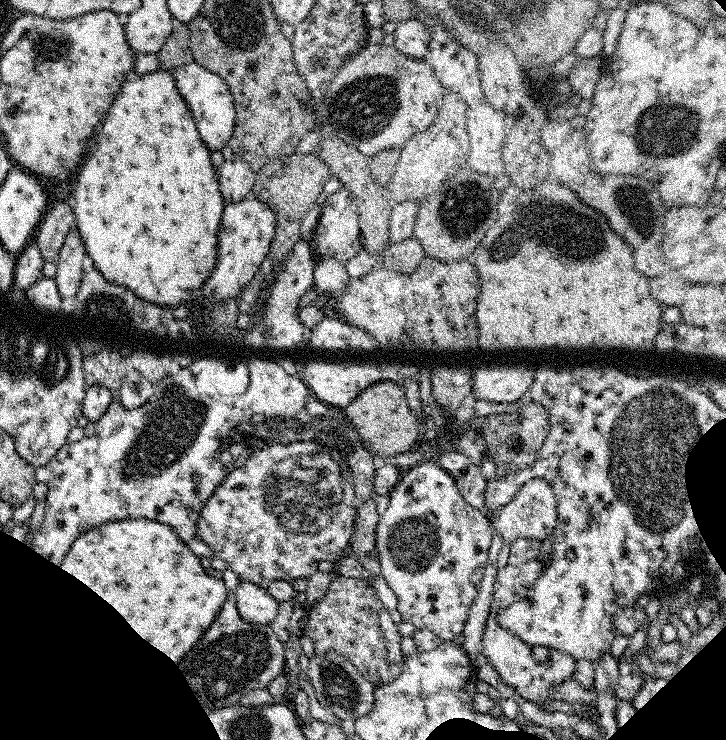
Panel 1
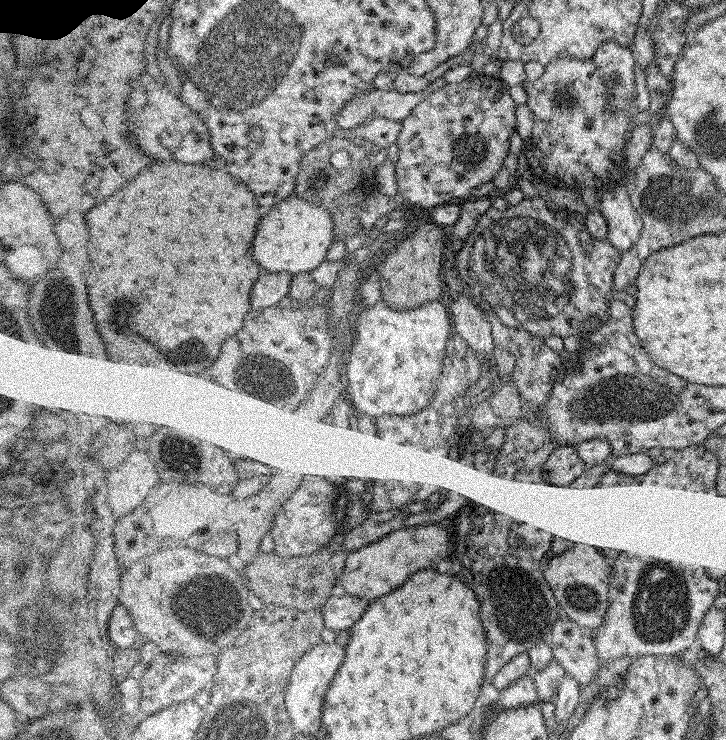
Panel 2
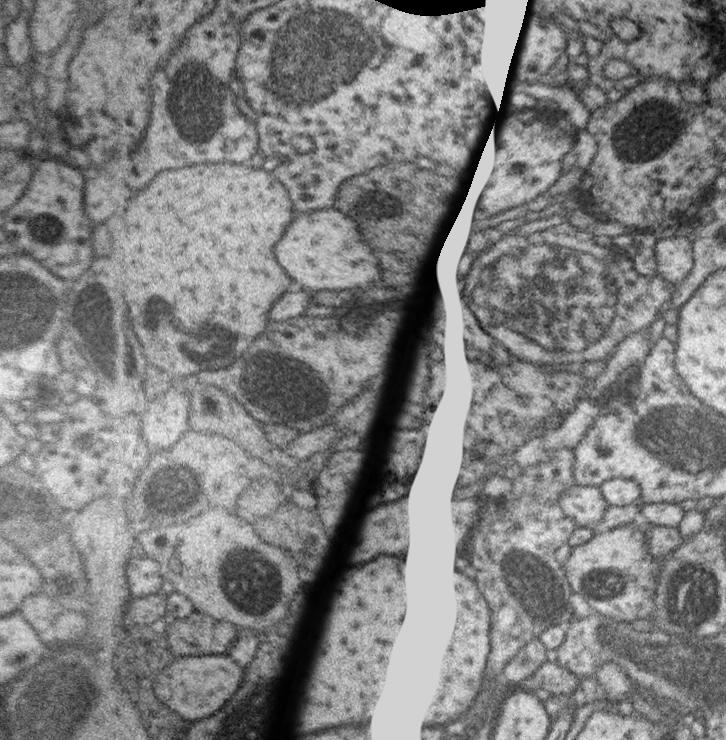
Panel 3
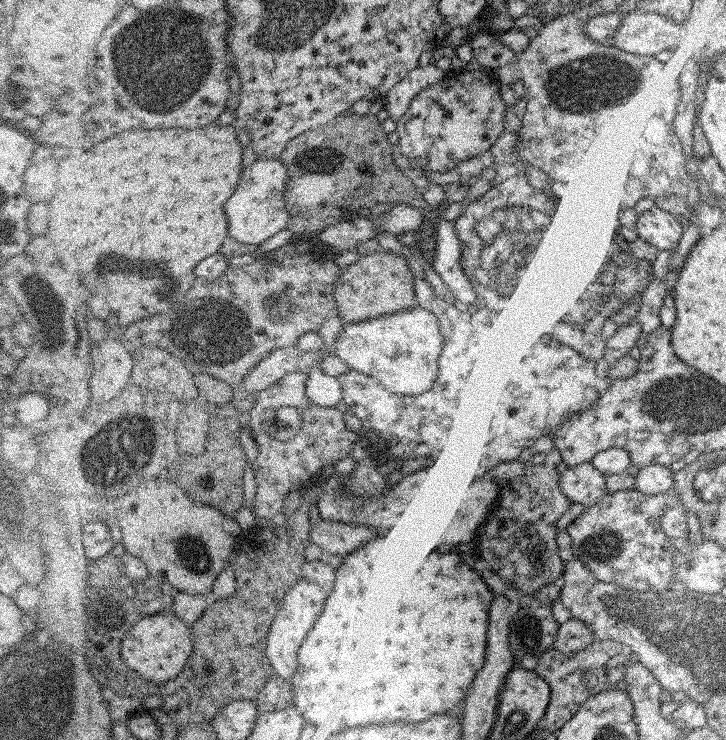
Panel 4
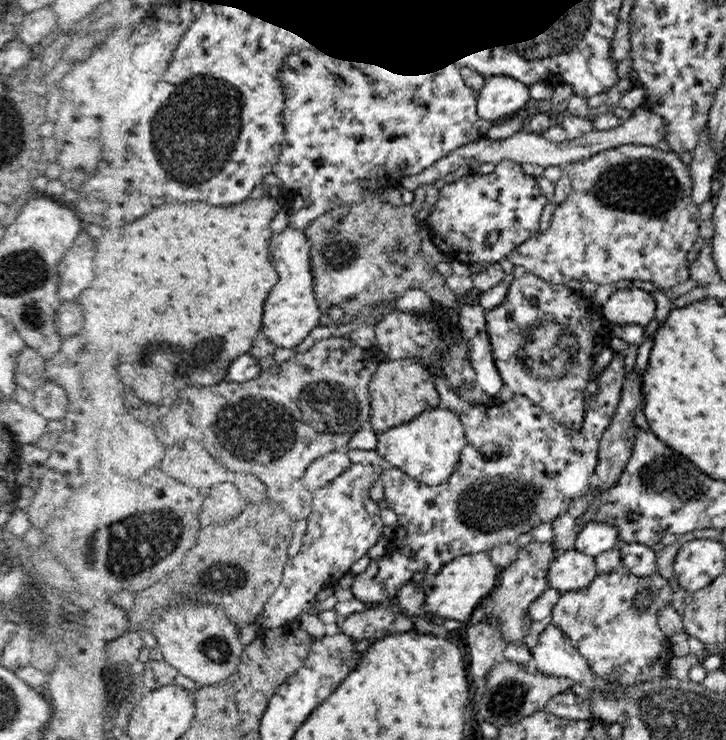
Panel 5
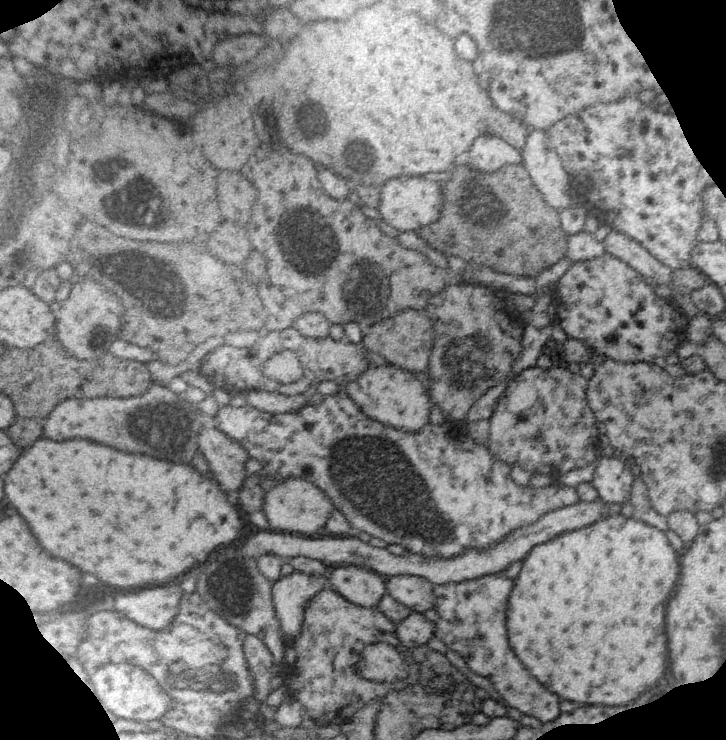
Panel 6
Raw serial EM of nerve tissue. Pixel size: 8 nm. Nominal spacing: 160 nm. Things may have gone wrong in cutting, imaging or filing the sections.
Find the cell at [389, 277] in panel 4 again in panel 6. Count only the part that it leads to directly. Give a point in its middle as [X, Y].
[405, 341]

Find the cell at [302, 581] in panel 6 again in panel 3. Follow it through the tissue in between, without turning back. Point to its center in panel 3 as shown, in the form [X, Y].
[717, 678]

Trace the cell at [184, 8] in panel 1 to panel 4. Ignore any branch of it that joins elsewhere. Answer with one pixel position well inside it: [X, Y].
[237, 723]

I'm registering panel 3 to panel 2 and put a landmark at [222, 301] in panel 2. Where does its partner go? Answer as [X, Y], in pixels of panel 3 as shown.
[256, 302]

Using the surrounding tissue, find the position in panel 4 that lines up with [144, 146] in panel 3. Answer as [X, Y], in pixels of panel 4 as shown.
[100, 112]

